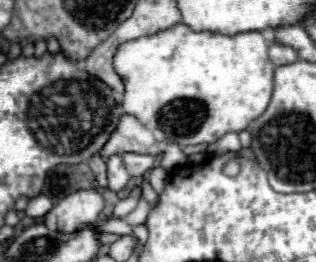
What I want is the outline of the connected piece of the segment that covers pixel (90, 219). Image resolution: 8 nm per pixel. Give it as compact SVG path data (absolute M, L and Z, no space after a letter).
M80 189L66 195L44 219L52 231L76 233L88 225L98 223L102 209L106 207L104 197L96 189Z

